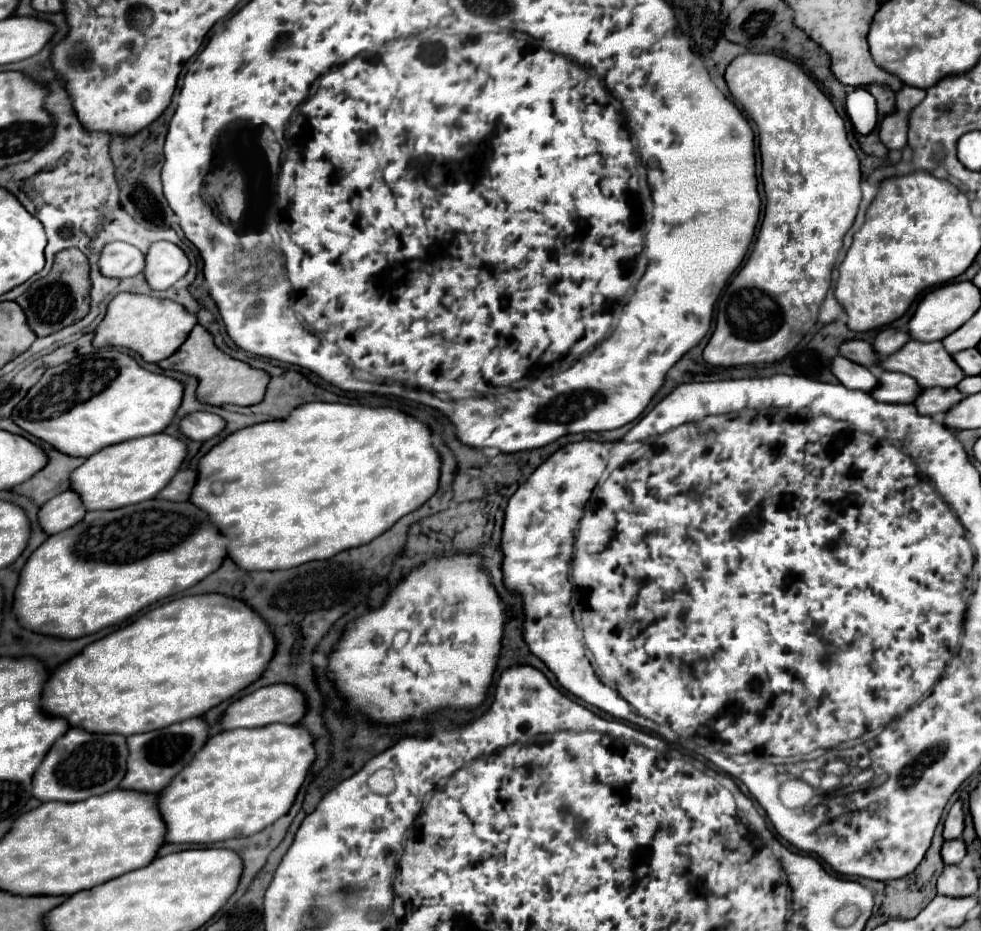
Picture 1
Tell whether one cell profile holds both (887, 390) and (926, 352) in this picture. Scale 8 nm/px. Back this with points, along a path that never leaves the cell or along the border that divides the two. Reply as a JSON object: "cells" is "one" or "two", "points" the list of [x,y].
{"cells":"two","points":[[878,371],[886,370],[910,375],[910,377],[912,379],[915,379],[915,382],[918,383],[918,385],[921,388]]}

